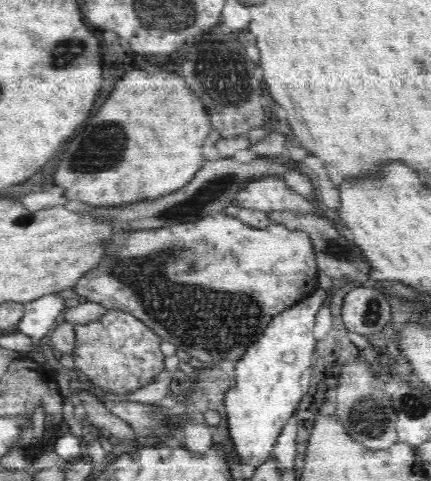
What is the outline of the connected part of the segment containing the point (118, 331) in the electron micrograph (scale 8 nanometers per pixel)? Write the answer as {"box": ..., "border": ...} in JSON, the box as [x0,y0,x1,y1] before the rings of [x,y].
{"box":[72,310,165,394],"border":[[[108,310],[99,320],[86,324],[74,325],[76,342],[72,358],[76,369],[81,370],[95,384],[100,393],[125,394],[145,387],[155,381],[155,378],[165,369],[165,356],[161,352],[161,337],[138,318],[120,310]]]}

